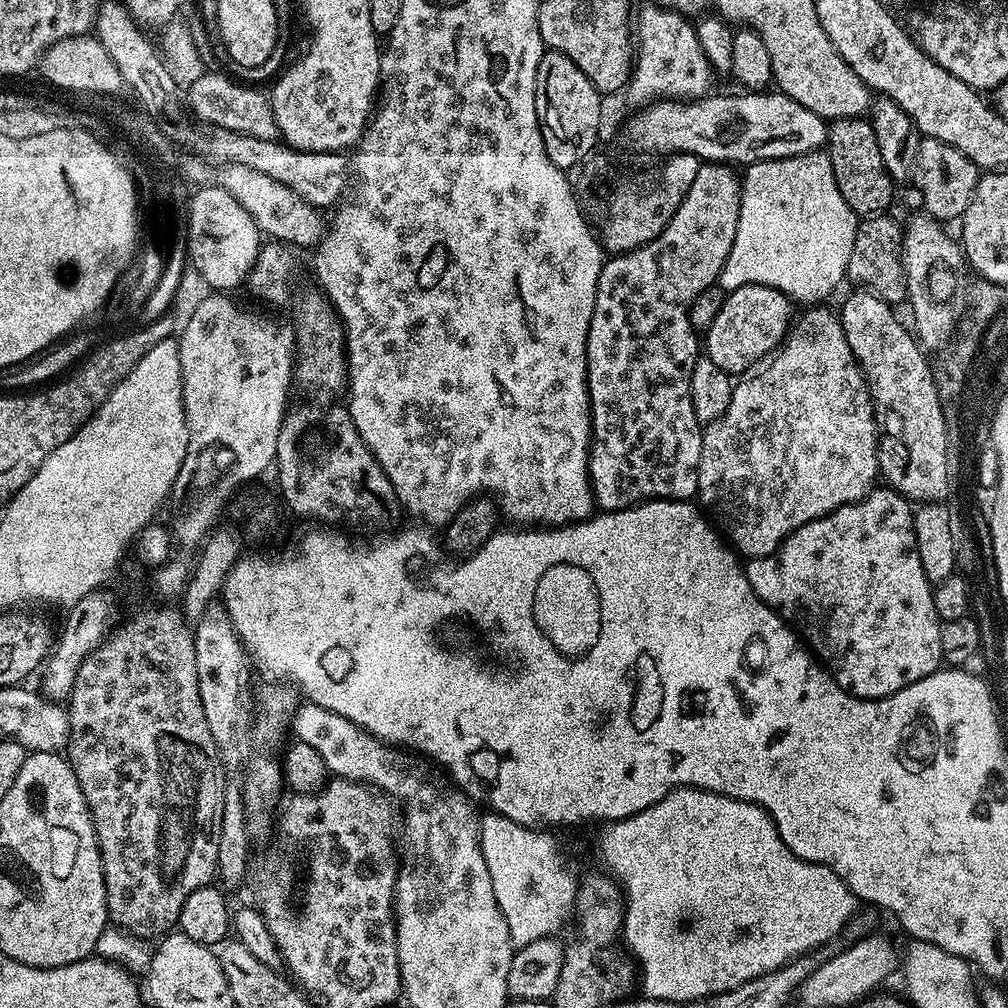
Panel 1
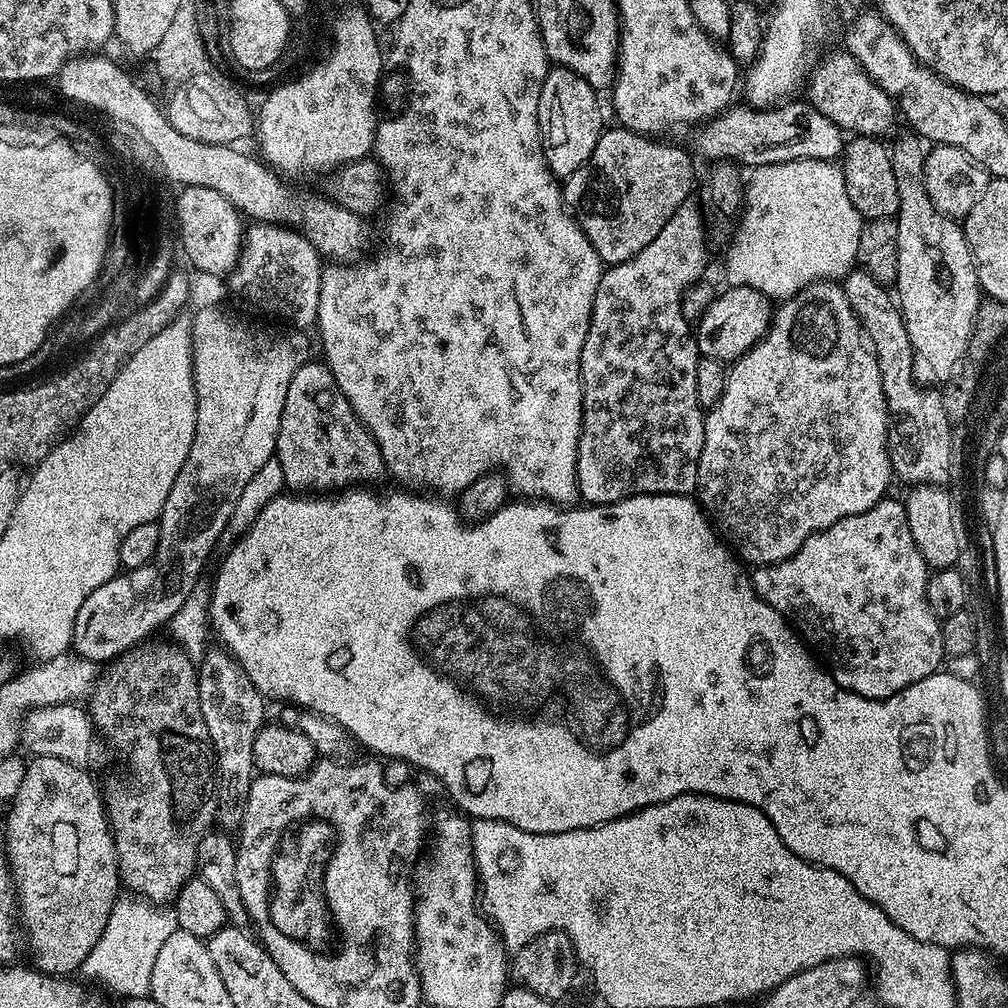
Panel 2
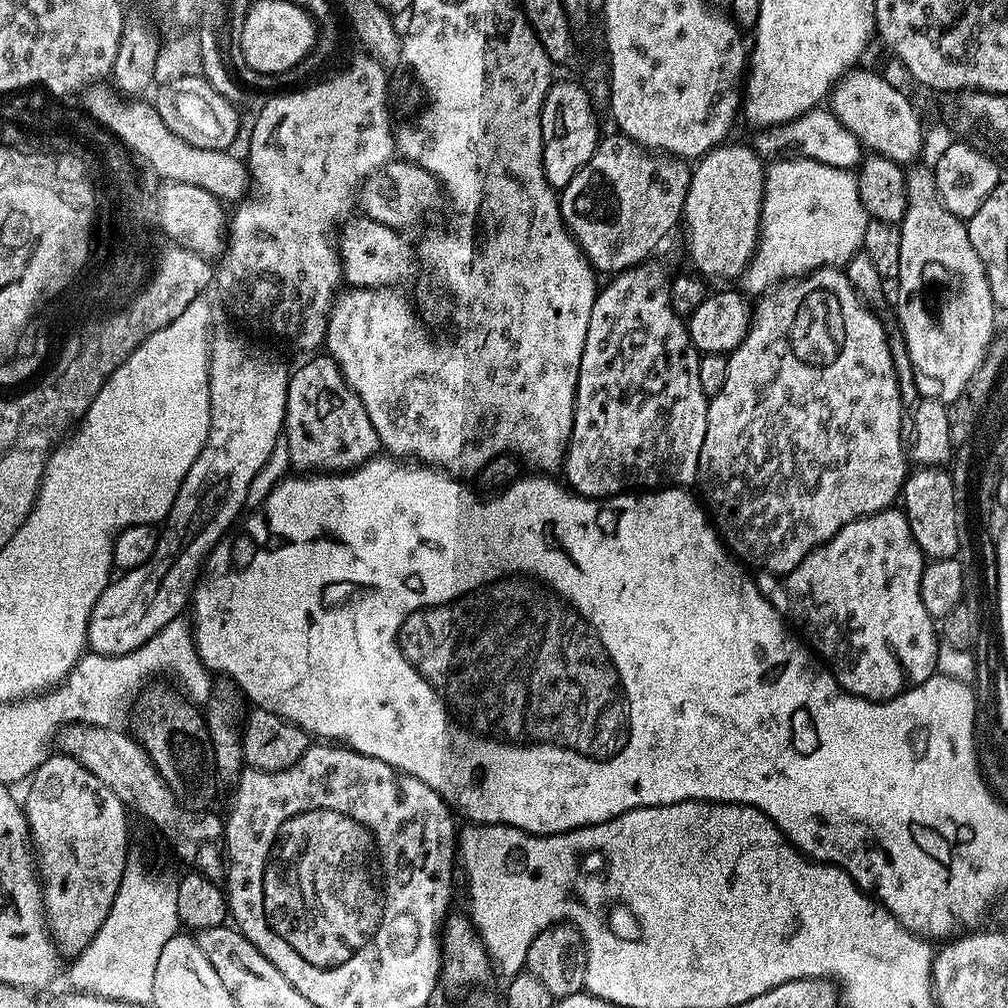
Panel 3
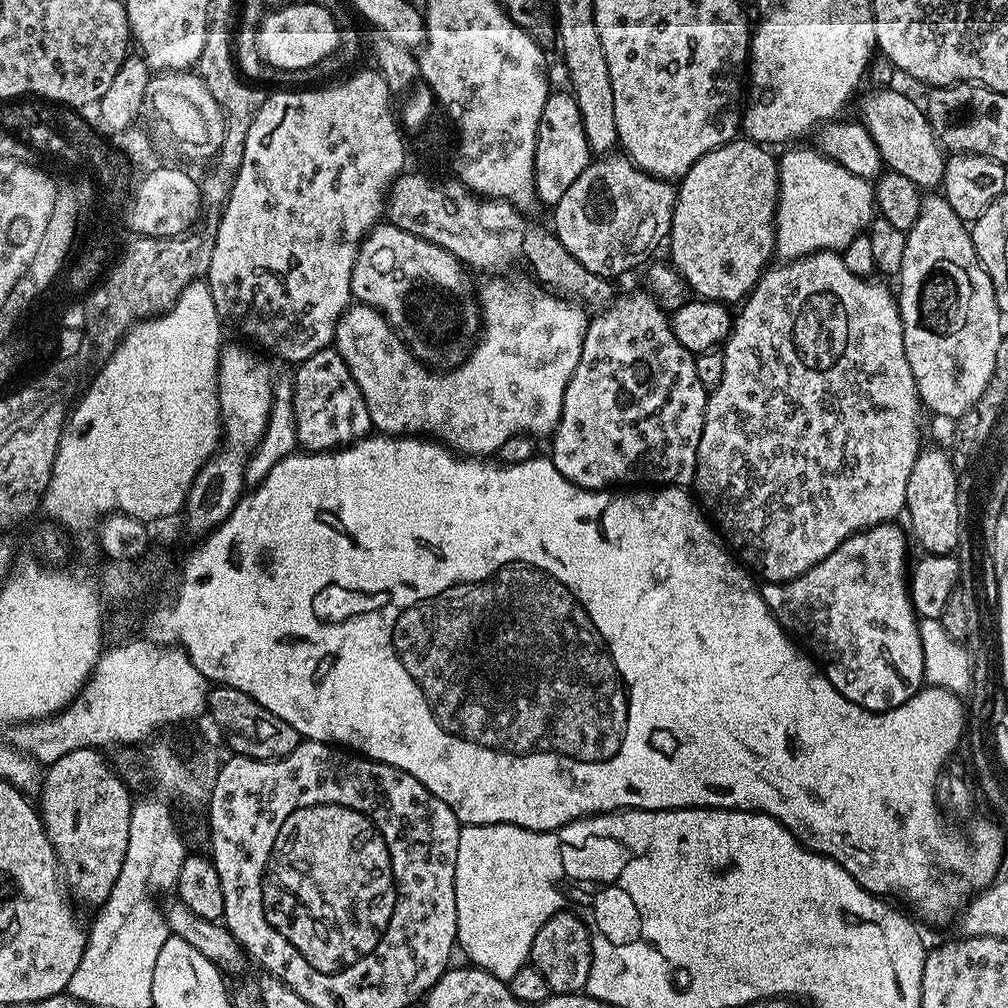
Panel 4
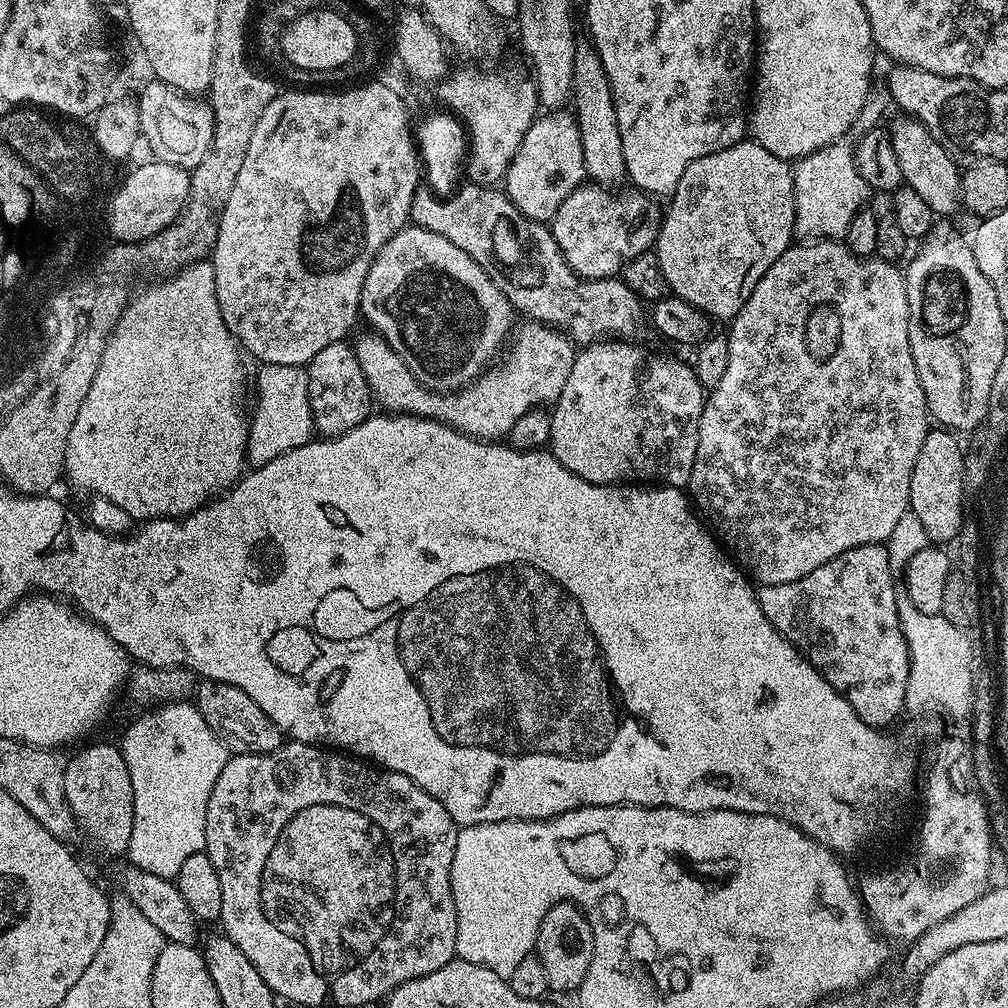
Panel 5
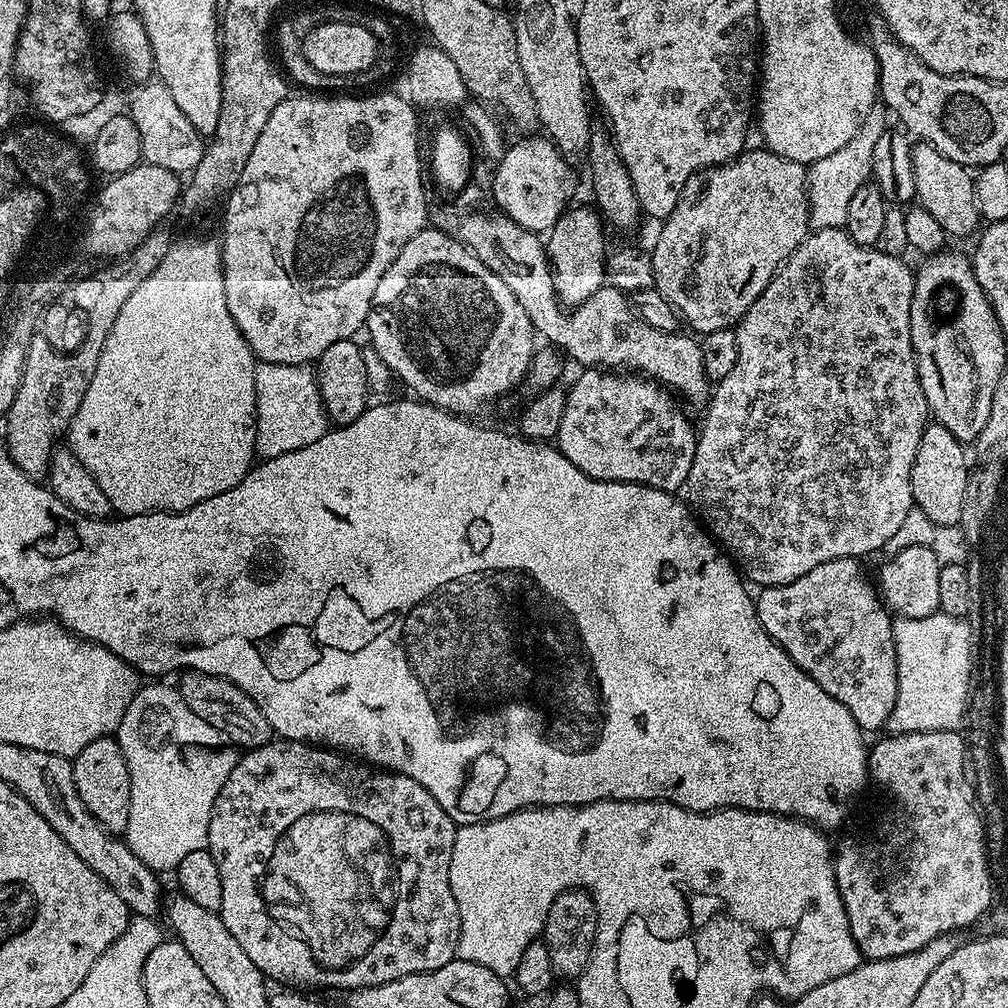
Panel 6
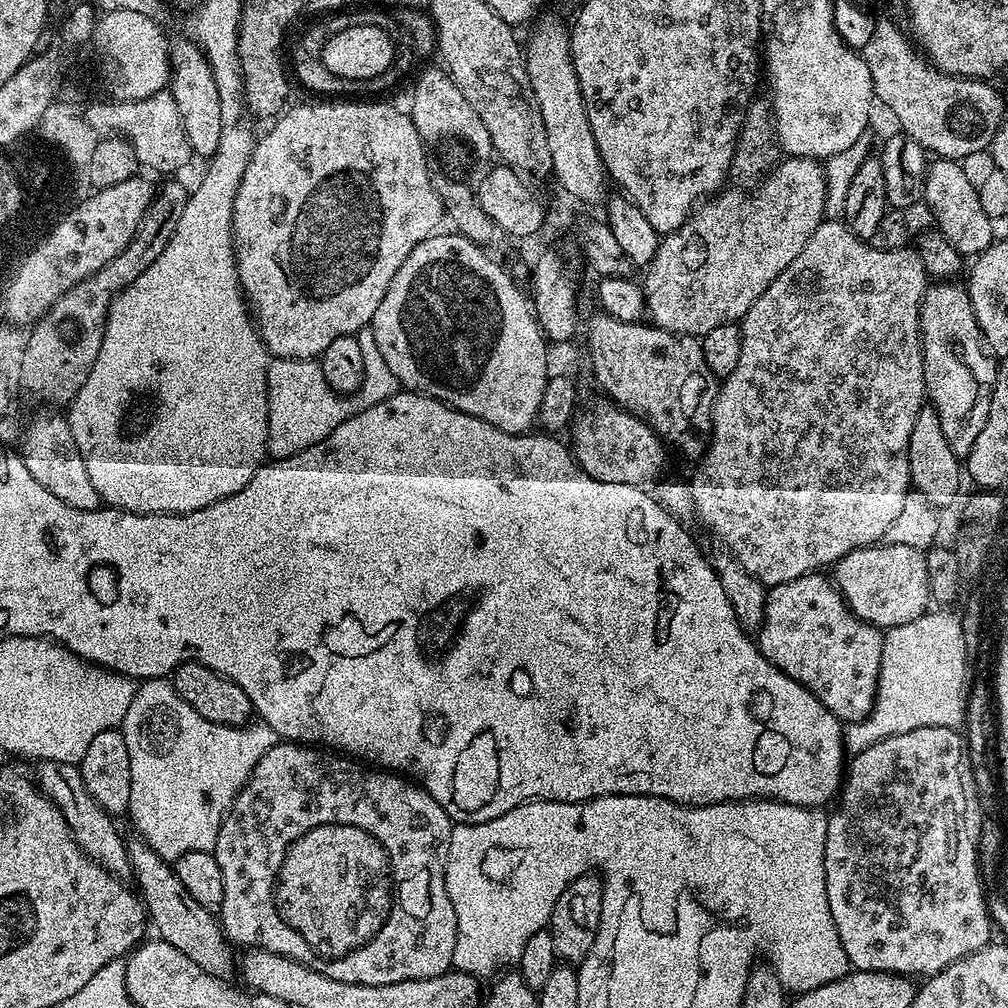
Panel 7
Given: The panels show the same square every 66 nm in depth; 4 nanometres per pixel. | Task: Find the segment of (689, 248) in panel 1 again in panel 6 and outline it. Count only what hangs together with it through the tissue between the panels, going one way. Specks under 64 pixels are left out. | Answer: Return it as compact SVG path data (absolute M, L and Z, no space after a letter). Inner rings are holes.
M588 366L581 372L584 373L573 382L572 389L567 389L565 413L554 439L555 447L567 460L574 462L582 474L595 480L643 484L646 488L679 493L679 488L681 491L688 482L698 432L676 405L677 397L664 385L639 374L621 374L599 366Z

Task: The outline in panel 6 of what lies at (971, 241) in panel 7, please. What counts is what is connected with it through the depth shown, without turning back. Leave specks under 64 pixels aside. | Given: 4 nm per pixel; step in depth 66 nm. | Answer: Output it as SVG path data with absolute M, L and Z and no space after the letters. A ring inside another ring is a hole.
M923 142L912 144L912 165L919 207L930 210L938 226L942 226L949 237L968 236L972 231L975 233L976 223L981 223L982 217L976 209L973 173L965 165L946 158L937 148Z

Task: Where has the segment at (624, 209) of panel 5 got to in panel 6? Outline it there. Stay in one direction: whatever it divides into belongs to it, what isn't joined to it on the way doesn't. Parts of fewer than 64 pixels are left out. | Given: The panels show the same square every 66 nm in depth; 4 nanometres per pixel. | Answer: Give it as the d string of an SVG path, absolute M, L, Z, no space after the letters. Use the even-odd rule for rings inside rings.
M591 207L570 208L560 216L546 238L546 251L552 265L552 281L556 297L568 308L584 304L590 294L596 293L606 282L608 245L604 234L605 223Z

